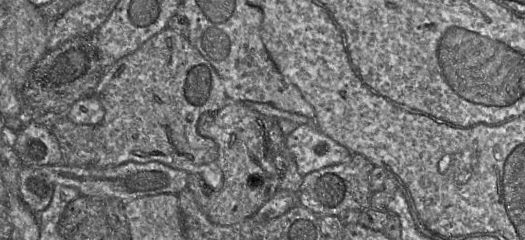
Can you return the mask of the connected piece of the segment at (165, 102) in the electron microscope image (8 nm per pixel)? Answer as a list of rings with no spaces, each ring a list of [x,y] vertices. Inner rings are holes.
[[[166,27],[145,41],[136,51],[119,59],[114,64],[105,68],[99,83],[94,89],[93,96],[96,97],[104,108],[104,118],[100,124],[94,126],[91,139],[93,152],[92,166],[98,168],[114,167],[127,162],[145,164],[149,162],[161,162],[174,169],[184,170],[187,173],[202,173],[208,164],[213,163],[218,156],[217,144],[210,138],[203,137],[197,132],[197,123],[200,116],[206,112],[215,112],[221,109],[228,101],[221,78],[211,64],[199,53],[199,51],[188,41],[184,34]]]

